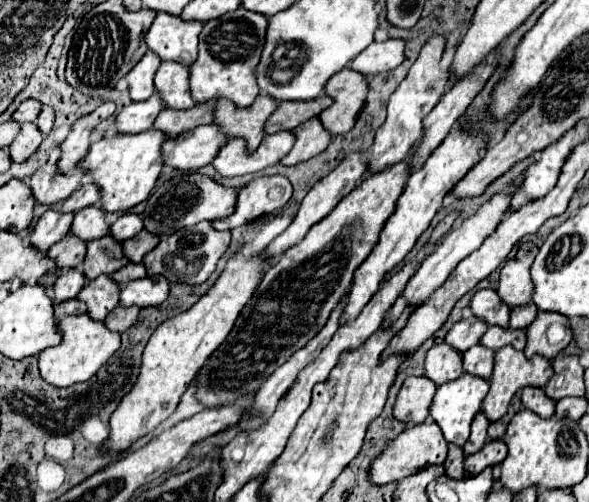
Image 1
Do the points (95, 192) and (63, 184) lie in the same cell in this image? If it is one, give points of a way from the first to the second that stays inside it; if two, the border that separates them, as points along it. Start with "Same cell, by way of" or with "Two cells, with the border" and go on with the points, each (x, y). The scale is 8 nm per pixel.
Two cells, with the border (59, 207), (60, 204), (62, 204), (63, 201), (65, 201), (65, 199), (69, 198), (69, 195), (72, 195), (82, 185)

